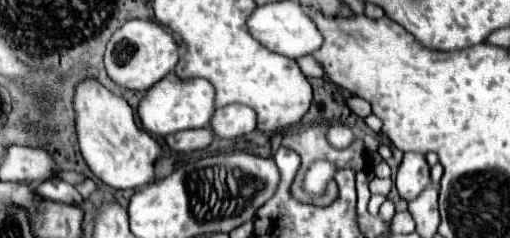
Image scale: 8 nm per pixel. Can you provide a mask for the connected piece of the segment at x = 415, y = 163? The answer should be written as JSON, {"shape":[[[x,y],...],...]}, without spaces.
{"shape":[[[406,152],[396,174],[396,188],[406,202],[412,202],[430,184],[430,166],[424,154]]]}

